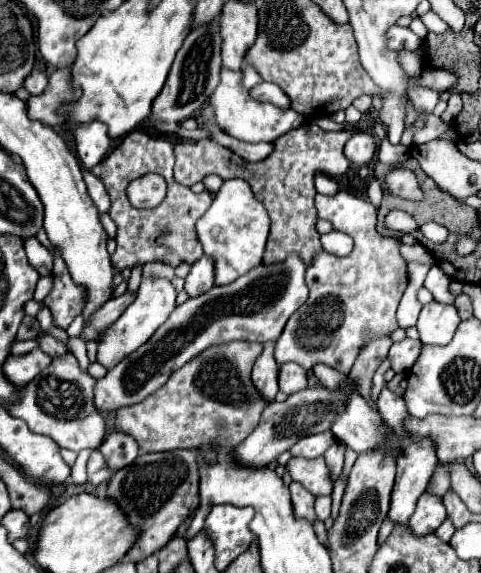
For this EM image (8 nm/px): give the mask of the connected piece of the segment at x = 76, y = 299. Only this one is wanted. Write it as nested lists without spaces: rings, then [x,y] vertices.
[[[55,248],[55,252],[53,252],[53,272],[51,272],[51,276],[53,276],[53,288],[43,302],[51,310],[55,326],[65,330],[73,322],[73,318],[77,314],[81,314],[87,292],[85,292],[83,286],[79,286],[71,280],[71,274],[67,272],[67,264],[61,258],[59,248]]]

